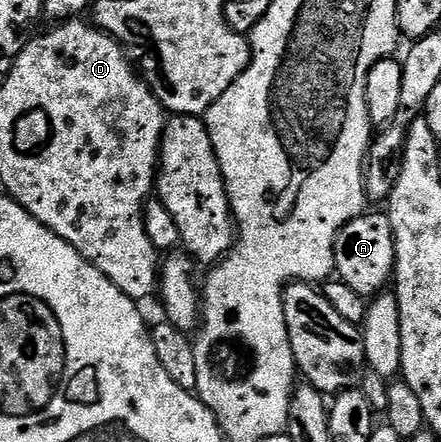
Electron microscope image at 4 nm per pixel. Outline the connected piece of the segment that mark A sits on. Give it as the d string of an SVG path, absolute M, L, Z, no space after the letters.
M383 211L371 212L342 226L334 246L335 275L343 284L350 286L354 294L365 298L375 298L383 293L393 283L396 274L394 230Z

